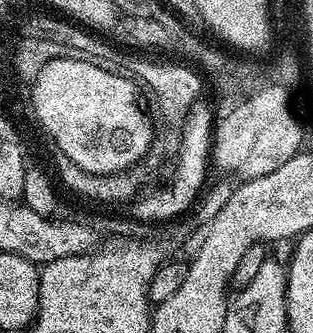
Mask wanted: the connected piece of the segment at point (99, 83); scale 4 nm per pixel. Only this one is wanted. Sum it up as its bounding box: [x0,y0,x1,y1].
[29,58,152,175]

